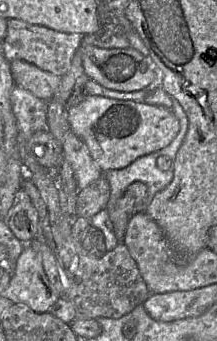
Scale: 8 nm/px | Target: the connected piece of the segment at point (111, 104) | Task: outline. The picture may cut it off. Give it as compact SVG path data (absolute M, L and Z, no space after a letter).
M86 96L69 111L72 132L87 146L100 170L107 172L129 166L138 158L168 146L179 132L174 112L160 106L131 100Z

